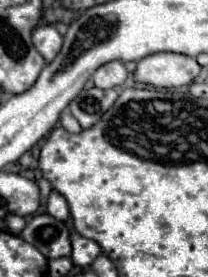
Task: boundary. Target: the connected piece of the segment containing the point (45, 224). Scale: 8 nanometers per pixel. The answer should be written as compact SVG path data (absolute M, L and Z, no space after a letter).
M36 215L20 233L20 237L36 249L40 249L40 253L44 253L46 259L70 255L70 235L72 233L66 227L66 221L58 221L52 215Z

